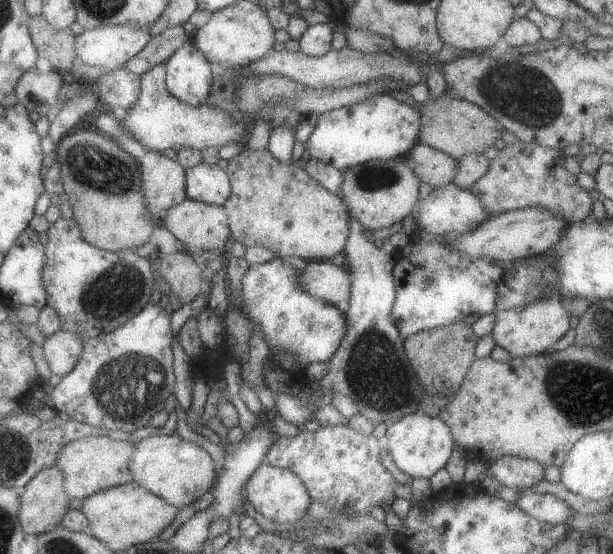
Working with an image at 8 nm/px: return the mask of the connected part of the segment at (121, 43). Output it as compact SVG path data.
M125 25L84 29L78 35L78 58L86 65L116 71L146 48L152 34Z

